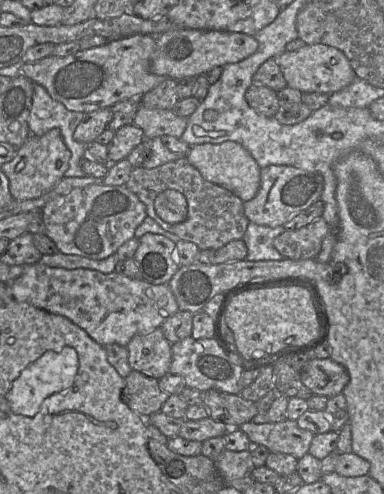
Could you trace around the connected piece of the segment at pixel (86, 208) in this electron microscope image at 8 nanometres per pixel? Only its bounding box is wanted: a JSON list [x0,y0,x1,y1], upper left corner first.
[40,185,147,260]

